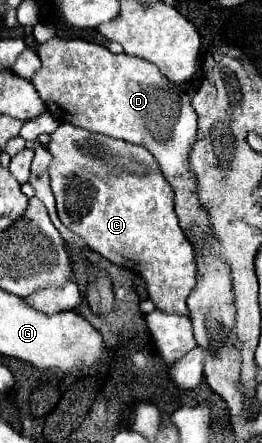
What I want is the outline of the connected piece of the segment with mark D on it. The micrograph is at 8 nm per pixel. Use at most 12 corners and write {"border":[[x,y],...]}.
{"border":[[51,38],[31,82],[59,122],[145,146],[197,256],[205,380],[239,414],[229,266],[199,204],[197,114],[149,60]]}

